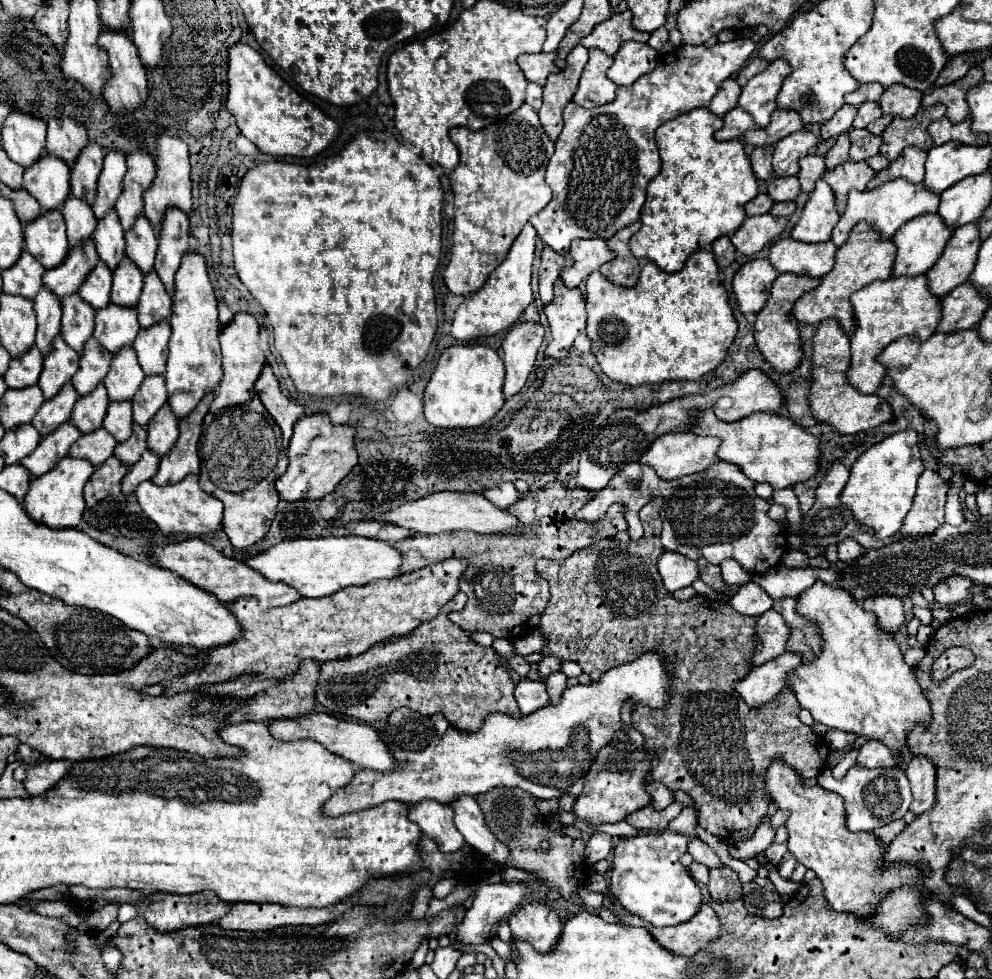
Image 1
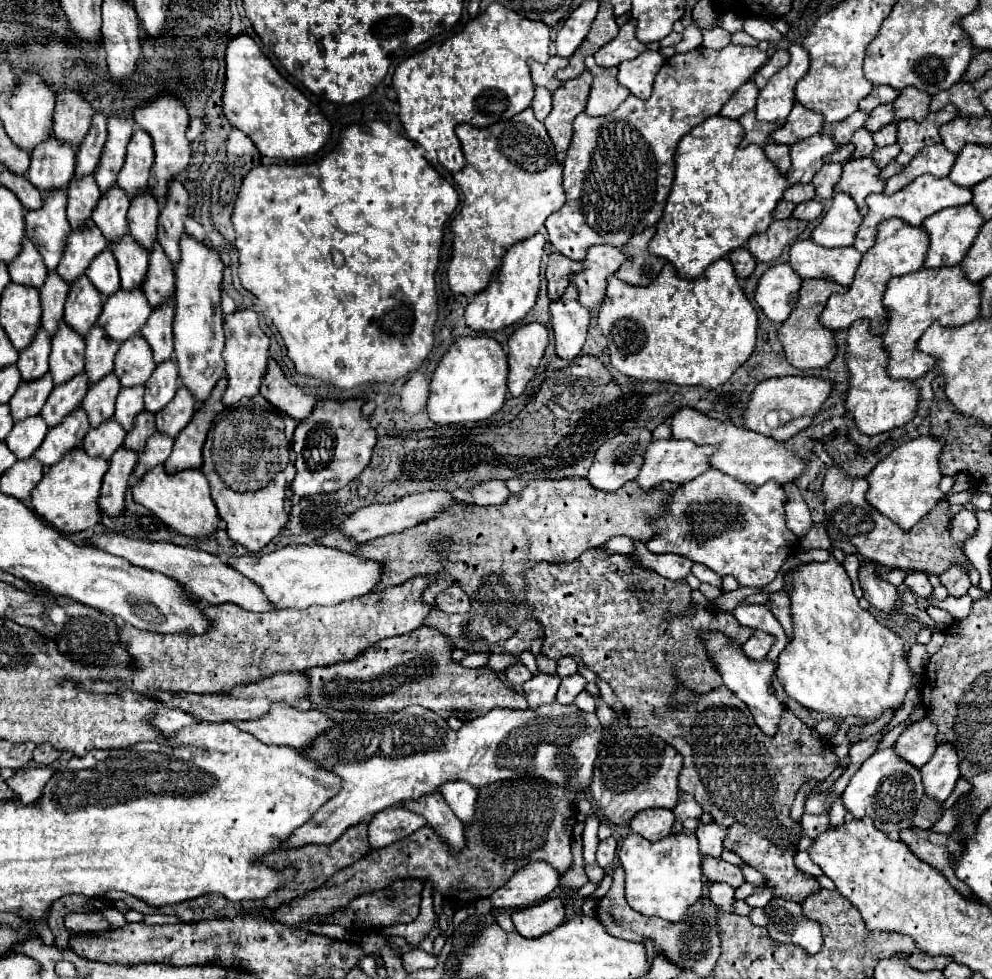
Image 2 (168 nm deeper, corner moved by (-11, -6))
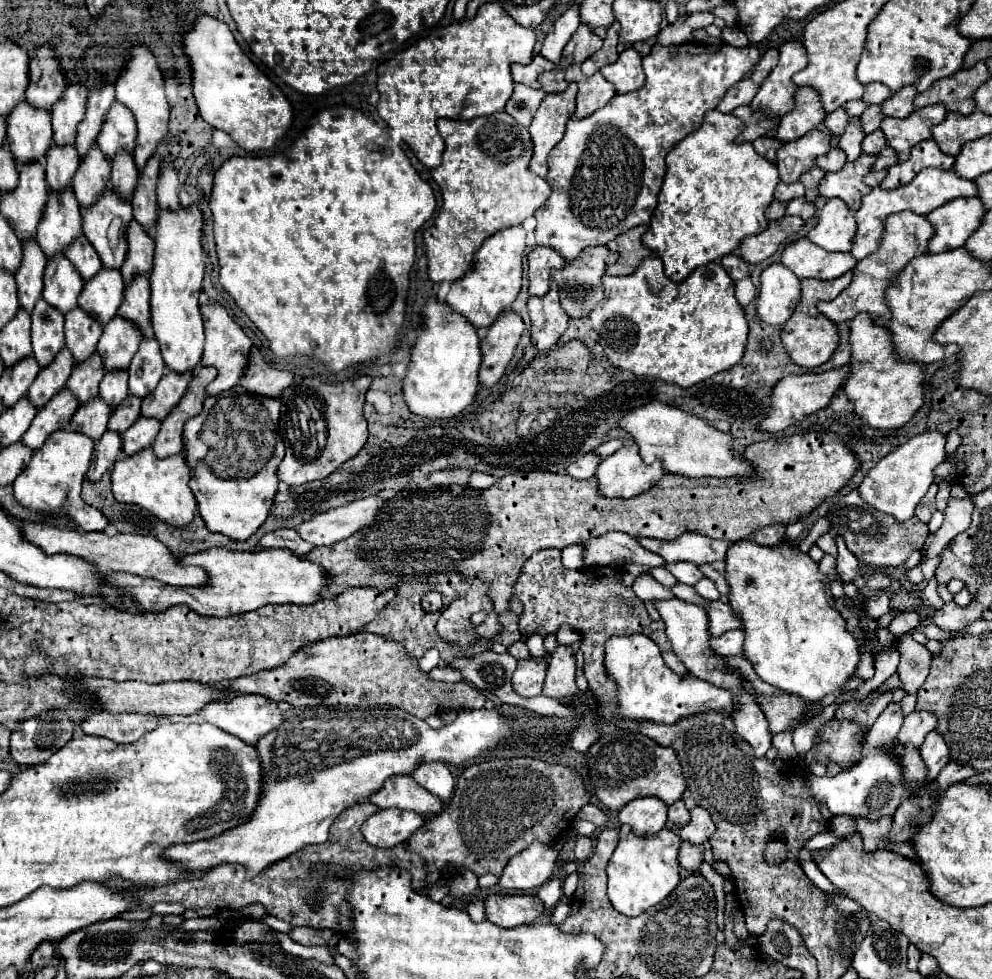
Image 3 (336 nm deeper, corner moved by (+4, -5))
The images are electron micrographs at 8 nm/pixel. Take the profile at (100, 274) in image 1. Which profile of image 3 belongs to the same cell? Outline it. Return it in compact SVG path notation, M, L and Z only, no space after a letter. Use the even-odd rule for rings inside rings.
M80 237L80 241L76 241L76 245L72 245L72 249L68 249L66 257L72 261L72 265L76 267L76 271L80 273L80 277L84 281L90 281L102 269L100 257L96 257L96 251L92 249L92 245L86 237Z

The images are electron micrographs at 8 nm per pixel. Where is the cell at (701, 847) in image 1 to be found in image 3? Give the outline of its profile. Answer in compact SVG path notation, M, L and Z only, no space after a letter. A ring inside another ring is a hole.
M694 807L690 811L690 821L680 829L680 837L690 845L704 845L712 837L714 829L716 827L710 813L706 809Z

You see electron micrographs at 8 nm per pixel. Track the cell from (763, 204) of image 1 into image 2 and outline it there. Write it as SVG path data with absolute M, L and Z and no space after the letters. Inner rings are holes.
M781 200L781 202L777 204L777 208L773 210L773 218L775 218L775 220L779 220L779 218L791 218L793 208L795 208L795 204L793 204L793 202Z

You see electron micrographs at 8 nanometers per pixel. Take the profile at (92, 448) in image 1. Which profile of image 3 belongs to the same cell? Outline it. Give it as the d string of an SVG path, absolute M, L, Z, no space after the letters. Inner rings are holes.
M96 397L96 401L88 401L88 405L78 407L68 429L76 431L76 433L84 433L86 437L90 437L96 443L102 437L102 433L106 431L108 419L110 419L108 405L104 405L104 401L100 401L100 397Z

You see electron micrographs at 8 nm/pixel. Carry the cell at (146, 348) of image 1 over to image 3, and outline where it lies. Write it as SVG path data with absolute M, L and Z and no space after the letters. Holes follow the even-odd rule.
M140 275L124 291L124 305L120 307L120 317L132 321L140 333L150 327L150 281L146 275Z

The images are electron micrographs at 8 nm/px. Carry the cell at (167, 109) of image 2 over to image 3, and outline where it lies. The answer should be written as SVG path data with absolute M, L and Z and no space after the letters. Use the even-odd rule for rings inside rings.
M134 47L128 65L120 73L120 77L118 77L114 87L116 87L116 99L122 105L126 105L132 111L134 119L136 119L138 139L136 139L136 149L134 149L134 161L136 161L138 171L142 171L146 167L146 161L154 155L156 147L168 135L170 105L168 105L166 93L164 93L164 77L162 77L162 71L156 65L154 55L146 47Z

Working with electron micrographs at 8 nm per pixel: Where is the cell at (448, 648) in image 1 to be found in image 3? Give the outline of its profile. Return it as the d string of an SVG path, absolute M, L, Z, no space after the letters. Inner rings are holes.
M358 631L348 637L334 637L328 641L318 641L316 645L308 645L308 649L302 649L302 653L296 653L292 661L286 661L280 669L270 669L270 671L260 671L256 675L248 677L238 677L236 681L224 681L220 685L228 685L228 689L236 689L242 693L258 693L264 695L276 703L286 701L294 707L310 707L310 705L346 705L346 707L368 707L368 705L390 705L390 707L400 707L406 709L408 713L426 719L430 715L442 715L448 711L472 711L472 709L482 709L486 703L486 695L472 687L466 681L458 683L440 683L428 677L418 665L418 659L410 657L406 653L406 647L400 641L368 633L368 631Z

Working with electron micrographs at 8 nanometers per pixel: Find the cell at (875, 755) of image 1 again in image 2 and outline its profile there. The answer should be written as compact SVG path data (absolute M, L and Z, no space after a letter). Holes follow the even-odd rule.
M923 718L923 720L911 724L899 736L899 740L895 742L895 752L901 758L905 758L907 762L911 762L915 768L921 768L931 758L931 754L937 748L935 734L937 734L935 724L933 722L927 722Z

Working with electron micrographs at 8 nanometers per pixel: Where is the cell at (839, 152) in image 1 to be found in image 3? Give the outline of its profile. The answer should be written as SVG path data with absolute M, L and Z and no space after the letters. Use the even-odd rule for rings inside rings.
M856 117L856 119L850 119L846 131L842 133L842 137L840 137L840 141L838 141L838 145L842 147L842 151L848 155L848 161L854 161L854 159L862 153L860 143L862 143L864 135L866 135L866 133L862 131L860 119L858 119L858 117Z

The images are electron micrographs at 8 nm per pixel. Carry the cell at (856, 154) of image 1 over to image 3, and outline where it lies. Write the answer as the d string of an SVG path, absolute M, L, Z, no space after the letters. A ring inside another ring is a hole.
M884 147L884 149L876 155L876 161L874 161L872 169L874 169L874 171L876 171L876 169L888 169L888 167L892 167L894 163L898 163L896 151L894 151L892 147Z

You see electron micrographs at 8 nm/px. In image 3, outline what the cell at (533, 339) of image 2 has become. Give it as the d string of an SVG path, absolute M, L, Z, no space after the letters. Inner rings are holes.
M506 311L502 313L488 331L488 337L482 341L482 365L480 365L480 383L484 387L494 387L504 375L508 363L514 357L518 341L524 331L524 321L520 315Z

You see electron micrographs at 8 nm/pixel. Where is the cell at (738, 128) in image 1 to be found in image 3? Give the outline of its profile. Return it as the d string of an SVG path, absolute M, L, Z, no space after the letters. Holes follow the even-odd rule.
M738 107L738 109L732 111L732 115L736 115L738 119L742 119L742 123L746 125L746 129L736 139L737 143L744 141L752 143L768 131L774 131L776 125L778 125L778 119L768 119L762 113L752 113L750 107Z

